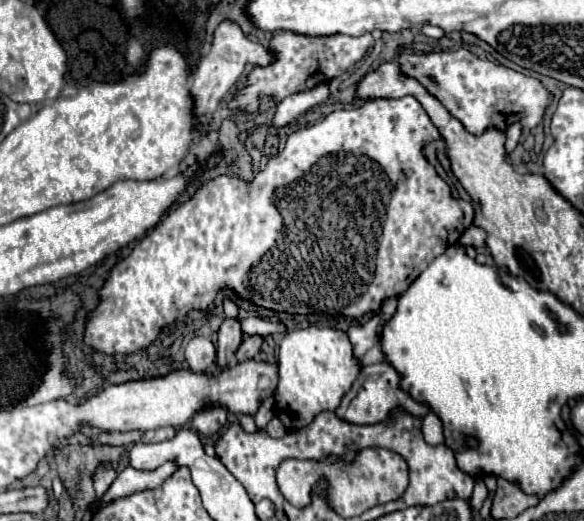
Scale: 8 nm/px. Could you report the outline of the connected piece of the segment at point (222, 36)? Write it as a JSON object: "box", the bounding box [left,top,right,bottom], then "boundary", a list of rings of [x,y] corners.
{"box":[192,20,272,122],"boundary":[[[222,20],[214,32],[214,40],[210,46],[210,52],[200,60],[198,68],[192,72],[192,96],[194,96],[194,114],[196,114],[196,122],[204,122],[210,120],[212,114],[218,110],[220,100],[236,86],[238,78],[242,76],[246,66],[266,66],[272,62],[272,56],[268,54],[268,50],[252,40],[246,38],[246,34],[240,30],[240,26],[234,20]]]}

